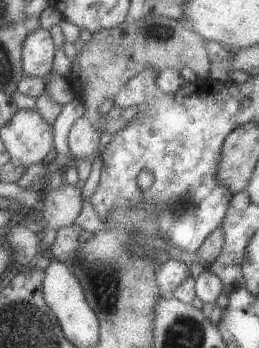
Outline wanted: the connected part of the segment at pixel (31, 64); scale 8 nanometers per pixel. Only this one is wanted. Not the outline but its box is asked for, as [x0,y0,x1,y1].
[23,27,58,79]

